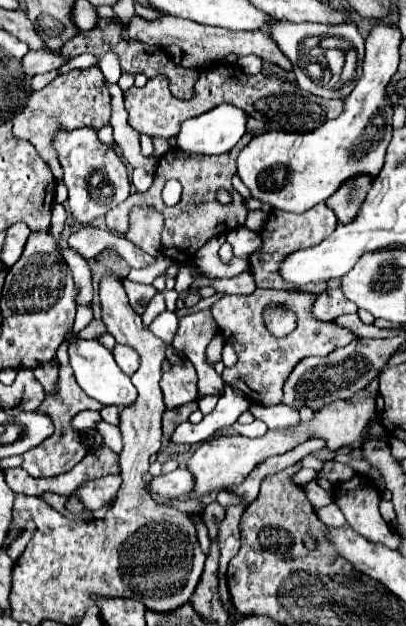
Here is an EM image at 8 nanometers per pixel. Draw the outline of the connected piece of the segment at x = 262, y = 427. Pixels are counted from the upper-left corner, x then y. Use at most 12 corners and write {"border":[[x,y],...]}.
{"border":[[260,420],[252,424],[234,424],[236,431],[249,438],[258,438],[268,430]]}

